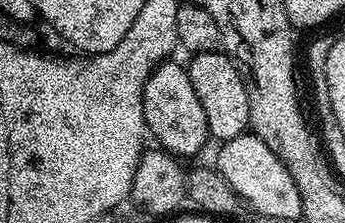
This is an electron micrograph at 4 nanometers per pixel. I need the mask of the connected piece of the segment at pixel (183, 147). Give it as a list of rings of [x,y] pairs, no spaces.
[[[174,60],[158,62],[148,75],[142,92],[142,118],[146,120],[149,136],[153,140],[155,137],[161,148],[179,159],[185,159],[196,156],[211,136],[208,115],[204,115],[204,107],[200,107],[200,99],[196,99],[196,87],[192,87],[189,68]]]

